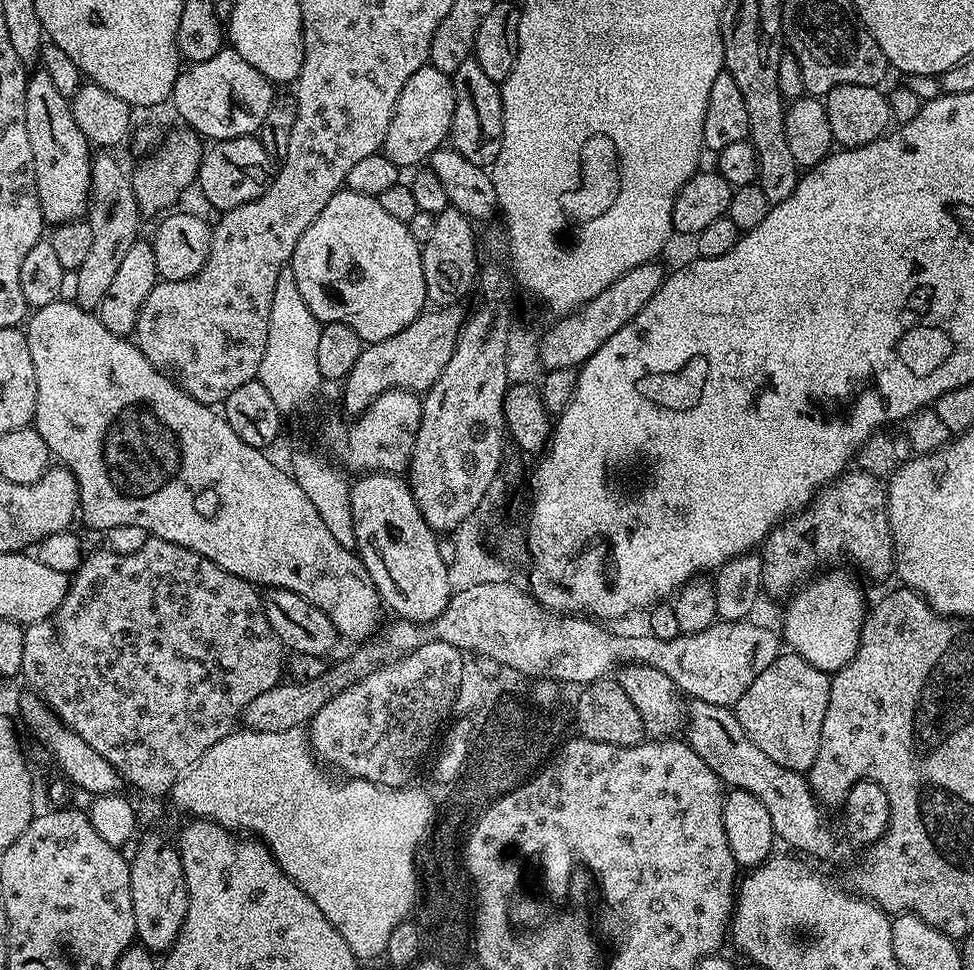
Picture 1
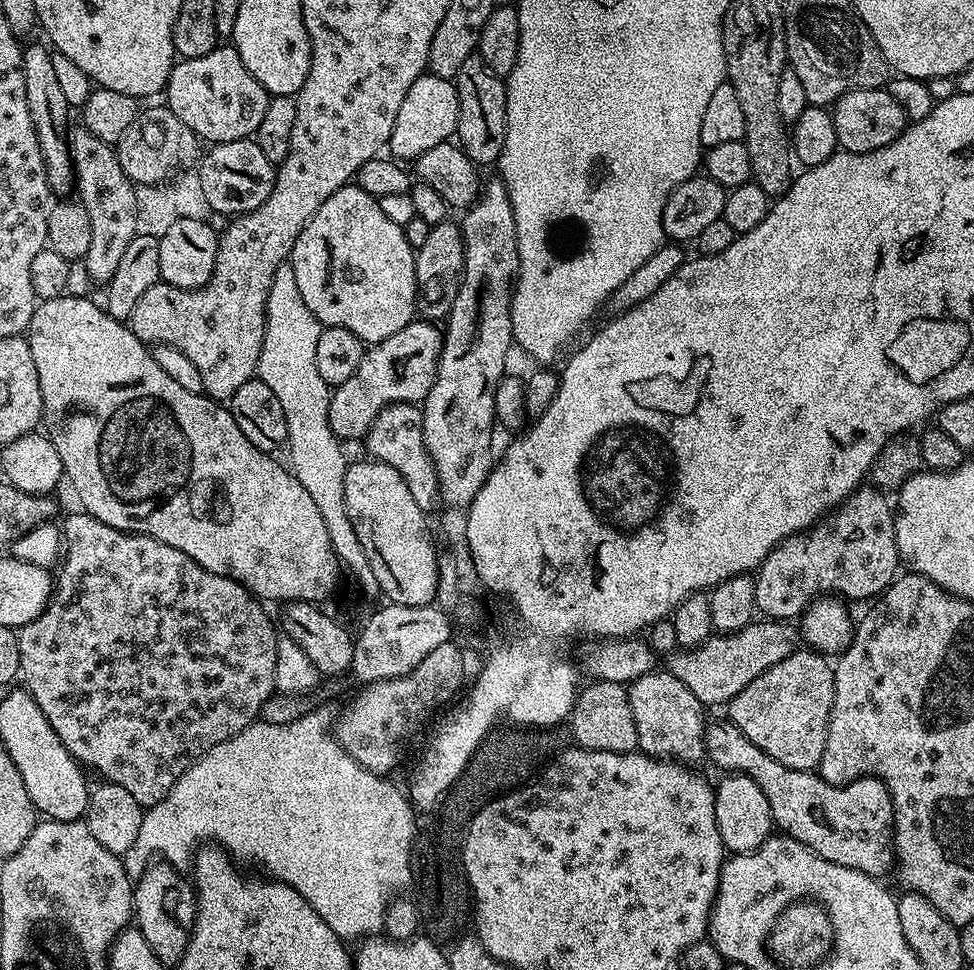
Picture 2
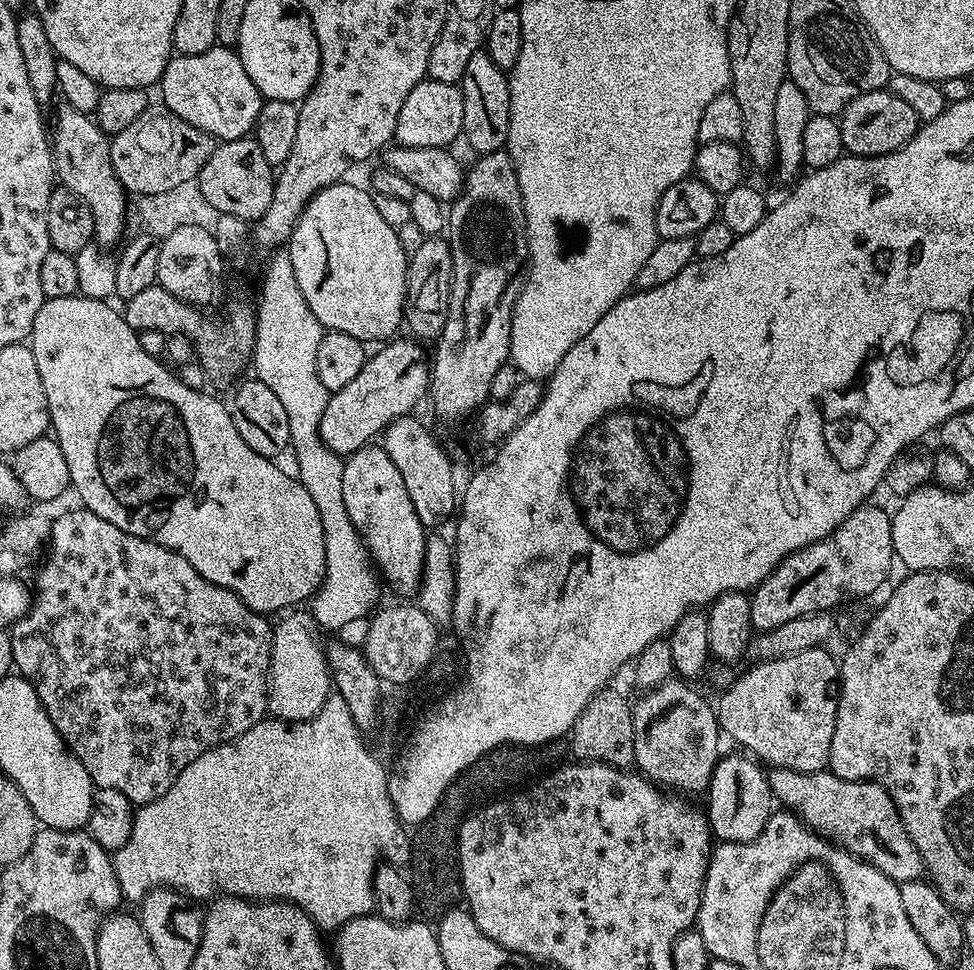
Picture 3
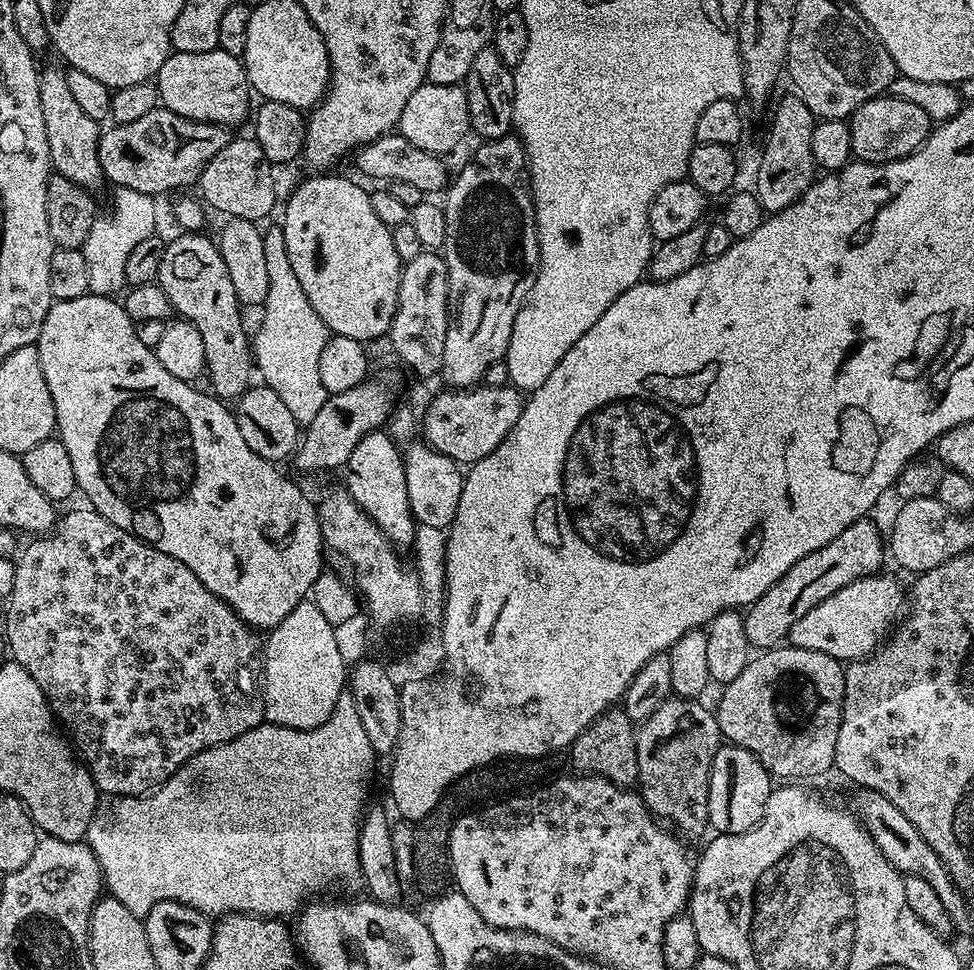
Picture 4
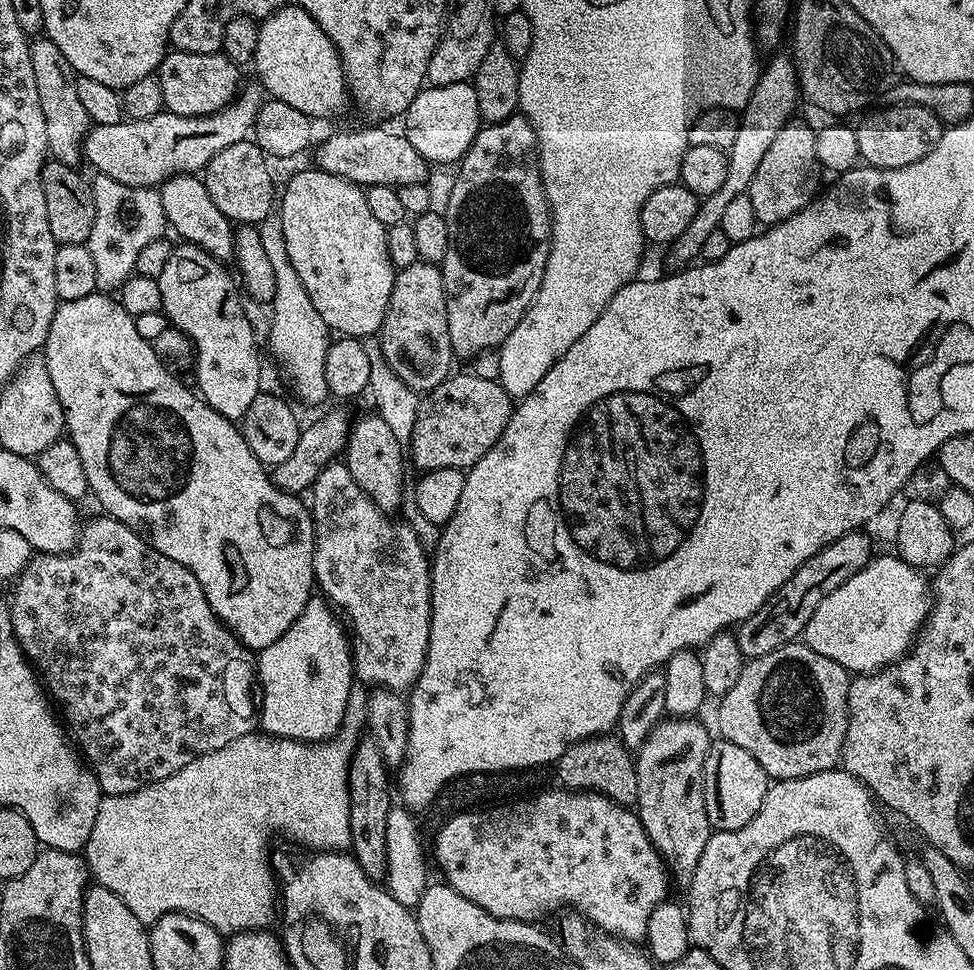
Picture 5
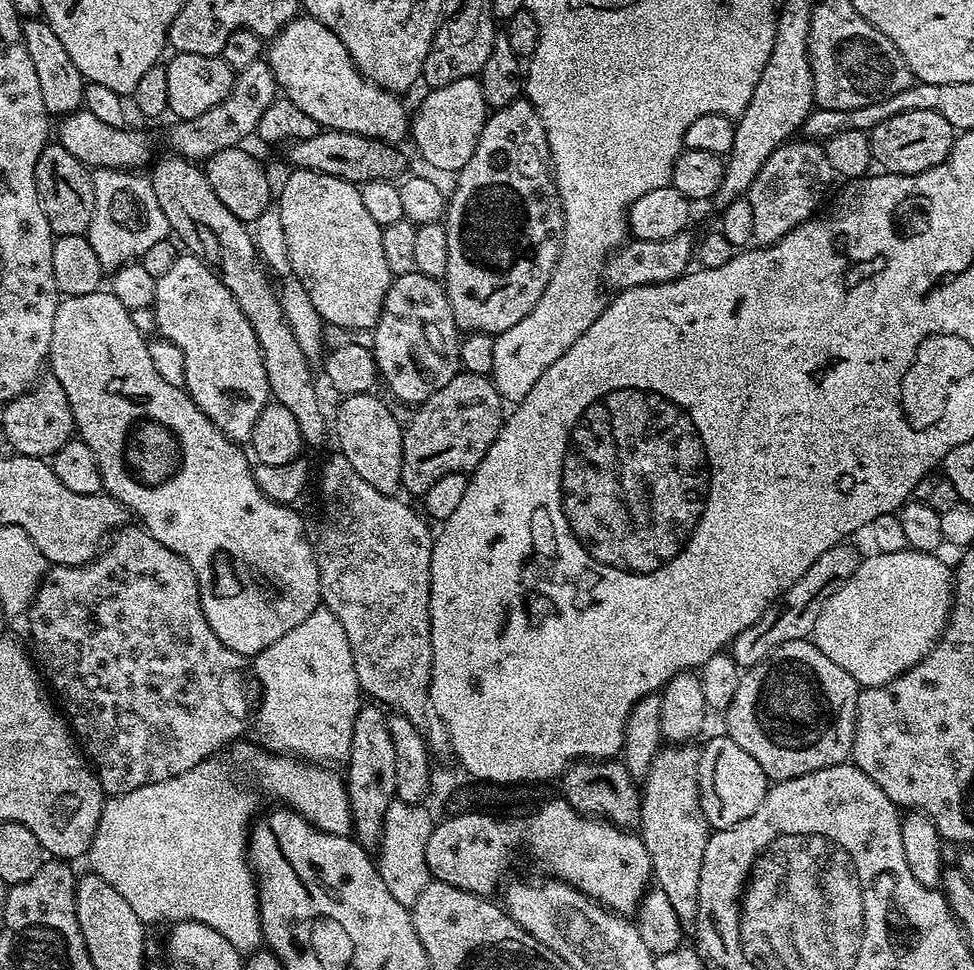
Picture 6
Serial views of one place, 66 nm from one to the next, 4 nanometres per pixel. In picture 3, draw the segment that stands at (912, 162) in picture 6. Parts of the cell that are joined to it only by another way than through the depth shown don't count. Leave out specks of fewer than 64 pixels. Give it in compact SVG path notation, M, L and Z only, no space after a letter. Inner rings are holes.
M881 90L878 92L863 92L858 94L840 113L840 129L844 150L850 156L881 156L887 152L897 152L902 145L914 138L921 120L902 98L893 92Z

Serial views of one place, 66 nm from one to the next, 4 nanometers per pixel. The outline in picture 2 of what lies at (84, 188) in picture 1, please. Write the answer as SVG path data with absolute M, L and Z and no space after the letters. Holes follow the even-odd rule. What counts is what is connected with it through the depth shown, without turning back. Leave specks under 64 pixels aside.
M43 43L32 44L22 52L22 74L26 82L26 106L30 106L30 122L34 122L34 134L42 150L42 162L46 166L48 187L57 197L64 198L73 191L76 171L72 169L72 155L68 149L70 109L57 81L52 52Z

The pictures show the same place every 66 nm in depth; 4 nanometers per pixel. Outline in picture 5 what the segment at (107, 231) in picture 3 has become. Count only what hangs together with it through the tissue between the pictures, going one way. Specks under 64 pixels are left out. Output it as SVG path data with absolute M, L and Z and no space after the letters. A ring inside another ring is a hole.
M33 39L28 49L30 66L34 66L34 82L38 85L38 106L42 106L42 118L46 118L46 138L51 159L63 164L79 165L82 160L82 141L89 130L90 121L78 98L76 71L70 62L66 62L62 50L58 50L58 46L54 46L50 39Z

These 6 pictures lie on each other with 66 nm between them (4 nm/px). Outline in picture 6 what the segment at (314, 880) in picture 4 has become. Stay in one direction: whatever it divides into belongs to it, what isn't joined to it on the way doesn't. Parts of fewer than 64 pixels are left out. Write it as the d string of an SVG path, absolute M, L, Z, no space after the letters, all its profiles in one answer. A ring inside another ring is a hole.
M237 743L231 749L232 760L209 758L186 774L166 778L166 782L138 786L138 790L130 790L130 794L107 797L86 860L92 863L91 871L95 875L106 878L106 882L110 882L110 886L126 898L127 904L145 926L160 924L163 920L202 922L210 926L210 930L218 930L218 934L222 934L234 950L251 954L261 947L262 937L256 877L252 875L252 865L248 863L250 825L257 815L256 796L248 785L248 779L256 776L262 795L291 808L323 832L349 835L352 815L346 780L341 773L339 776L332 772L336 770L323 764L310 764L295 756L269 752L255 743L244 743Z

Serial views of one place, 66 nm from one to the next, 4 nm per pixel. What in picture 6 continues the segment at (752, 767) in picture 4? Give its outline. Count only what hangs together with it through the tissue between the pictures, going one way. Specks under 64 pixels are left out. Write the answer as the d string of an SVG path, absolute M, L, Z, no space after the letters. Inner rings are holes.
M726 734L708 740L700 748L700 805L708 819L709 829L729 828L742 818L750 818L762 806L770 787L767 774Z

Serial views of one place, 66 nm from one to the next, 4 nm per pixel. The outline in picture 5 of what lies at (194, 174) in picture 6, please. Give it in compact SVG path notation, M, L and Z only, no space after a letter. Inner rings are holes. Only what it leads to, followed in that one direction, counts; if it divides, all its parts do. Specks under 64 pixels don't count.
M194 174L176 175L162 184L158 191L162 198L164 219L171 229L172 227L174 228L175 232L180 236L179 239L203 249L218 261L226 262L233 257L235 233L233 223L226 219L225 215L211 201L209 191L206 190L203 179Z

